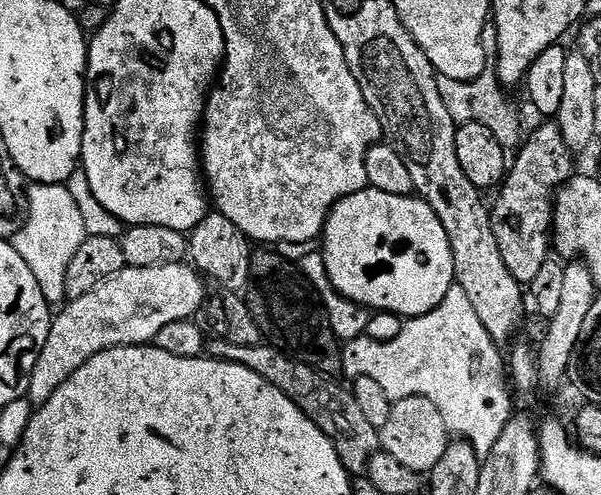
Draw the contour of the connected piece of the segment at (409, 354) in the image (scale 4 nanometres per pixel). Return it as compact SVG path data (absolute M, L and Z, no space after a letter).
M318 250L311 251L304 257L301 270L307 282L311 283L318 293L319 300L323 302L329 321L333 325L333 333L340 341L355 339L351 344L343 347L343 370L352 380L373 377L373 380L385 389L385 393L392 401L409 397L425 397L433 401L433 405L437 405L437 410L441 412L441 417L445 417L445 425L452 436L473 445L473 449L480 457L486 457L489 454L493 445L497 445L497 437L505 433L505 425L513 418L512 388L509 386L509 371L505 366L505 355L499 352L502 351L500 344L495 343L493 337L489 337L485 325L481 325L465 289L452 285L449 293L445 293L441 305L437 305L424 315L408 318L403 324L401 333L393 337L393 341L379 343L375 339L364 337L367 334L372 312L357 301L349 301L349 297L342 295L333 285L333 281L329 281L325 261Z

